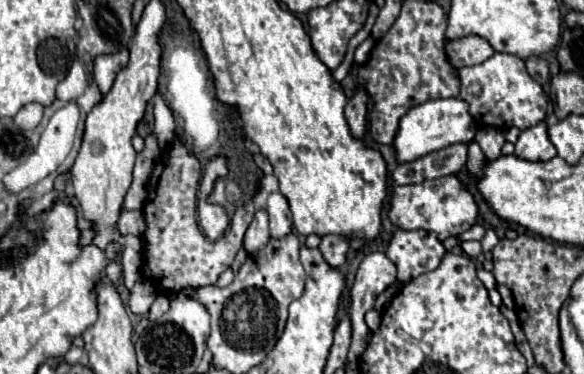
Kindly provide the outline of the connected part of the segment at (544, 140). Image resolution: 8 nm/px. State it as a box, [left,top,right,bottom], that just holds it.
[516,122,556,160]

